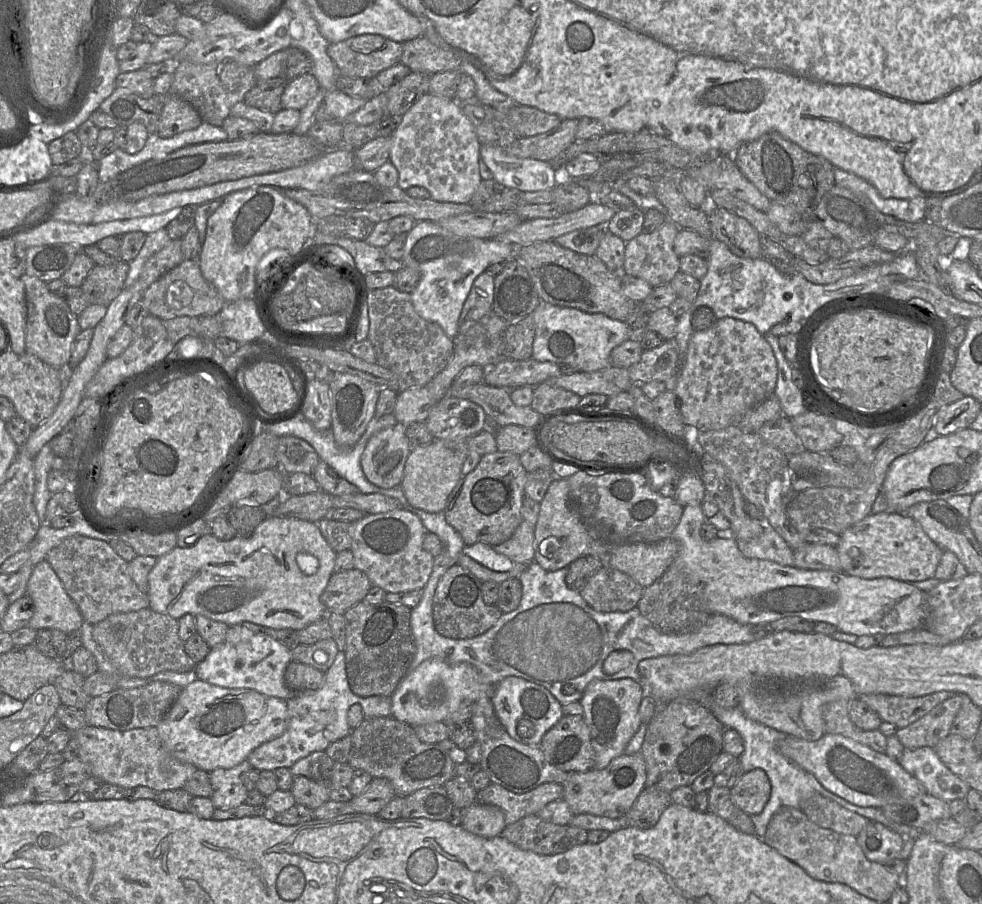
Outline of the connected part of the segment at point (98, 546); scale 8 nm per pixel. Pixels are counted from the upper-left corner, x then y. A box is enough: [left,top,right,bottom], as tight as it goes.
[45,535,149,625]

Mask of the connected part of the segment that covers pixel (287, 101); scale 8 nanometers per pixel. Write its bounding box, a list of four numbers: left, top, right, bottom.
[281,72,320,110]

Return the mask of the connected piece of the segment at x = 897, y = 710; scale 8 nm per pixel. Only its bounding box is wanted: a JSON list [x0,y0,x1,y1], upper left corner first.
[858,691,958,728]

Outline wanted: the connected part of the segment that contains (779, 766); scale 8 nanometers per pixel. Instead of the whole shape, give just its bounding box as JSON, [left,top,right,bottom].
[690,689,912,839]

